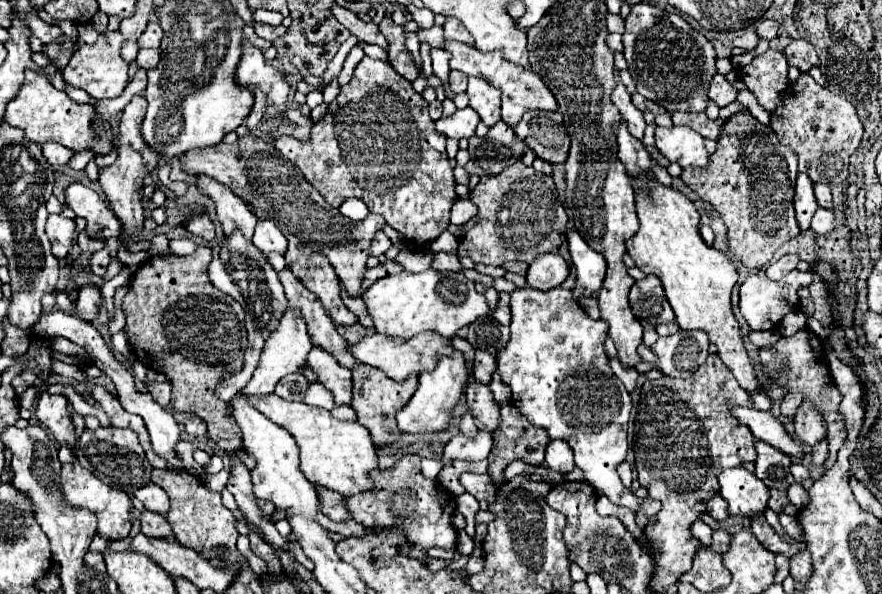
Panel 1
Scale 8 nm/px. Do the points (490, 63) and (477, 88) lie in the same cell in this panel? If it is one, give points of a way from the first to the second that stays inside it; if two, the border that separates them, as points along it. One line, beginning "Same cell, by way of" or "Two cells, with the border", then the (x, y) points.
Two cells, with the border (469, 76), (485, 79), (488, 83), (490, 83), (490, 85), (492, 85), (492, 87), (499, 89), (499, 92), (501, 92), (501, 120)

